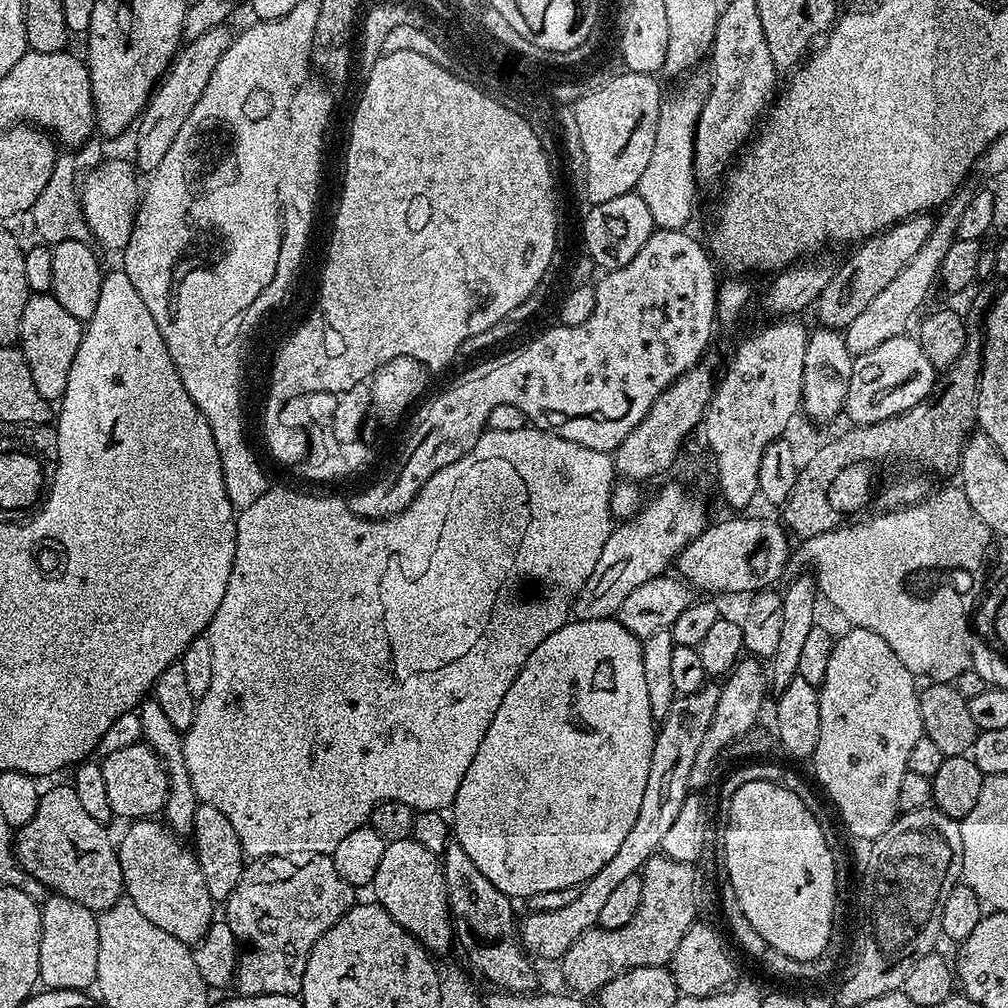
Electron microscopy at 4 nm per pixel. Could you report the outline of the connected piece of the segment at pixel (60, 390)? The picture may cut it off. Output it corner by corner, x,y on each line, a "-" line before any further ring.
32,294
26,302
26,308
22,312
21,332
19,343
26,362
30,366
30,378
34,378
34,387
38,394
50,402
59,402
66,394
66,381
70,378
70,366
74,366
74,354
78,354
78,346
84,337
85,325
74,314
70,314
50,294

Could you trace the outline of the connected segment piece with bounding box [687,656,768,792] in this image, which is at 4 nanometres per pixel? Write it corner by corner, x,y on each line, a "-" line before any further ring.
743,657
721,683
710,730
705,733
701,745
698,746
693,769
690,770
690,775
687,778
687,786
691,791
702,792
702,789
714,778
713,770
722,750
727,751
742,734
757,727
758,718
762,712
761,708
766,698
766,690
768,691
768,678
765,669
763,672
761,664
763,663
755,657

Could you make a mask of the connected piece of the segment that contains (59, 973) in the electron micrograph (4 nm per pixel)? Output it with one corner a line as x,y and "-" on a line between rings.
52,894
41,905
41,920
43,930
39,946
39,981
52,990
83,991
93,987
96,983
98,964
97,915
72,899

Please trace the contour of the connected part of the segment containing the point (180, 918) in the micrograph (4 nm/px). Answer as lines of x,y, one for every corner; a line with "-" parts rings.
159,819
134,820
127,828
128,833
118,840
127,899
159,929
189,946
199,944
212,925
214,902
210,890
206,890
195,851

